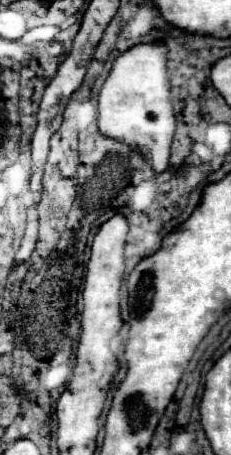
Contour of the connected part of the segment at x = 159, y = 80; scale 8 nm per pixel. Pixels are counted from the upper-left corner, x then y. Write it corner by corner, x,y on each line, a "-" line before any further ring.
161,43
135,45
121,53
99,93
99,131
141,153
155,173
169,167
169,147
175,133
175,115
169,101
169,75
165,65
167,47

